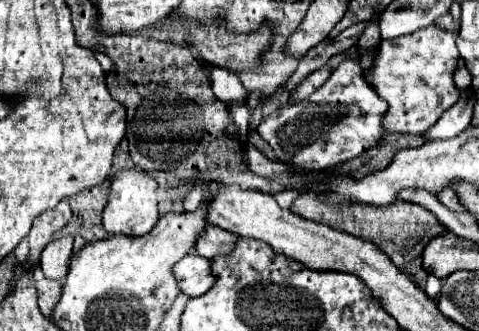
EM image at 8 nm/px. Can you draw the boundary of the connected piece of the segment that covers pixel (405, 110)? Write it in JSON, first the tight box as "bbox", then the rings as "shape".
{"bbox":[364,25,460,133],"shape":[[[436,25],[380,43],[372,67],[364,71],[364,79],[388,103],[382,129],[386,133],[426,133],[460,97],[452,79],[458,59],[456,33]]]}

